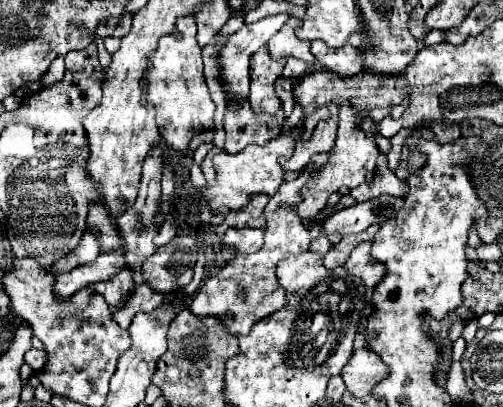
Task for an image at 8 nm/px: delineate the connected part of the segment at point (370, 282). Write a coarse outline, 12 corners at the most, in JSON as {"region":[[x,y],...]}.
{"region":[[371,242],[359,244],[345,264],[362,279],[368,297],[384,277],[384,265],[370,257]]}

